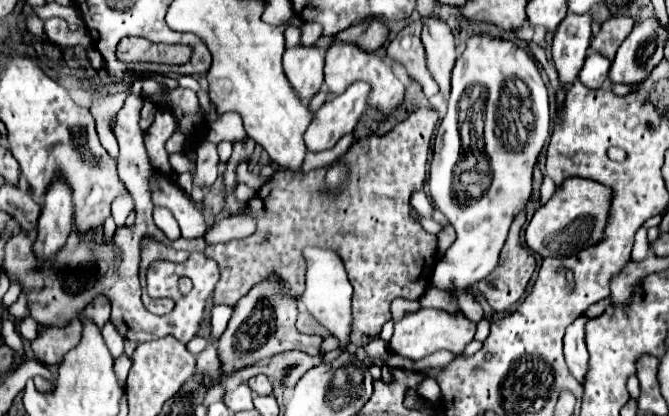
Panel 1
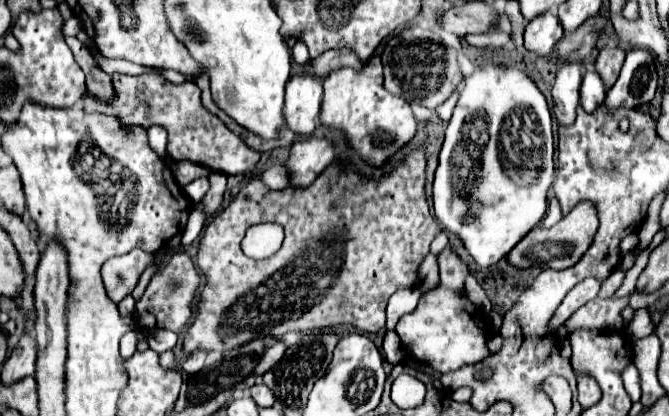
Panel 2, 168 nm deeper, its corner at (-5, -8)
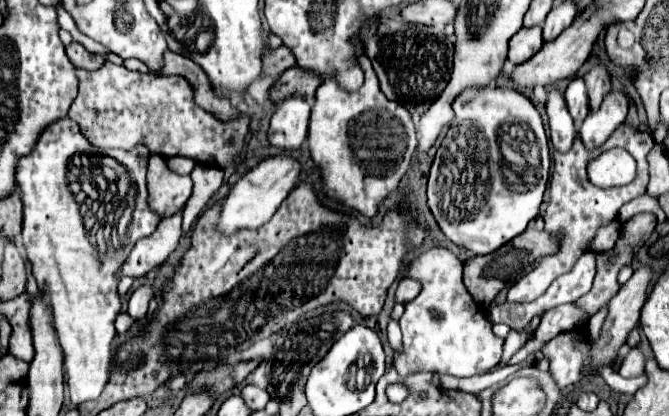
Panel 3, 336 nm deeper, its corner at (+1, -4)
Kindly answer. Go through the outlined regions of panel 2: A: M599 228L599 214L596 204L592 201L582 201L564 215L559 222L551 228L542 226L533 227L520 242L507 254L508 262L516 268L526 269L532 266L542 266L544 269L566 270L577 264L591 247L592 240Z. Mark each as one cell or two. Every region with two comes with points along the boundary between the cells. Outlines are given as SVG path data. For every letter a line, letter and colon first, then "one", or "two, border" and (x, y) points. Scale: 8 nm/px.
A: one

